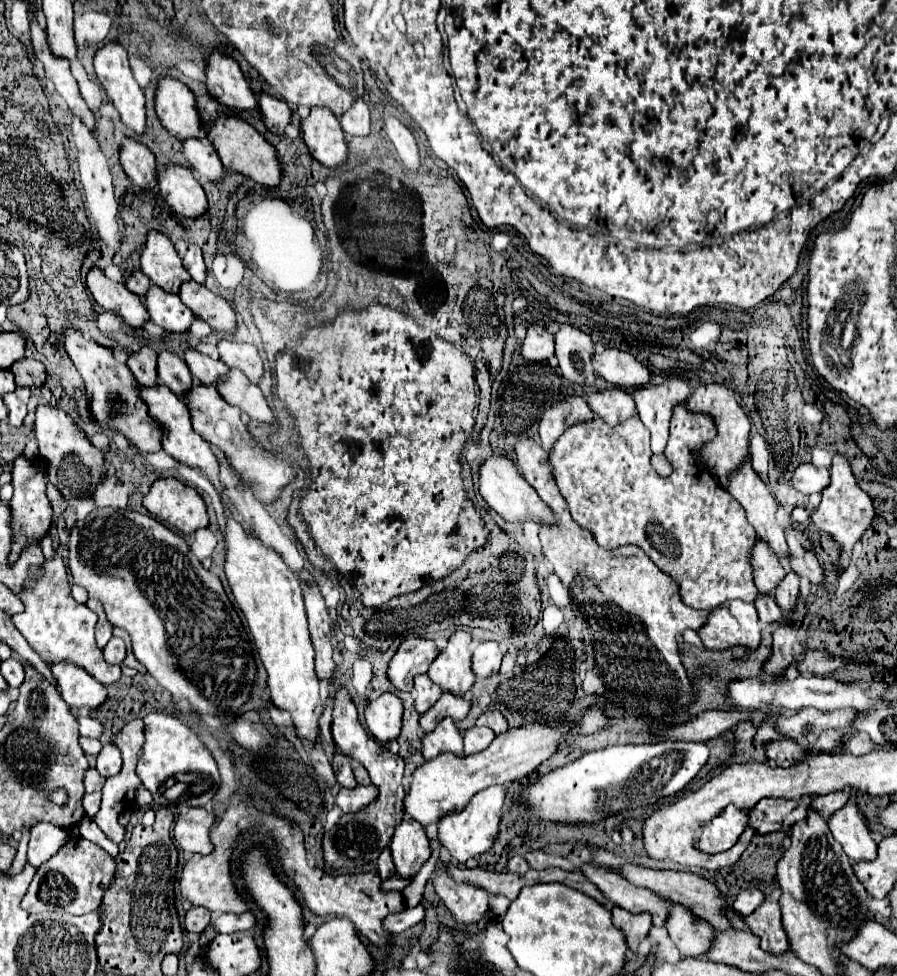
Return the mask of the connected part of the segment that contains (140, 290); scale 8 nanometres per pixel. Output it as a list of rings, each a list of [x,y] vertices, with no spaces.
[[[137,270],[137,272],[133,272],[133,274],[127,278],[125,286],[127,286],[133,294],[137,294],[137,296],[145,296],[147,290],[149,290],[149,286],[151,286],[151,282],[149,282],[149,278],[145,278],[145,276]]]

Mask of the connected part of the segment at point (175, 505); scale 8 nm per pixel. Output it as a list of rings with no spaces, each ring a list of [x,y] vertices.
[[[161,478],[151,486],[143,506],[155,520],[181,532],[183,536],[193,534],[199,528],[209,526],[207,506],[197,490],[185,486],[175,478]]]

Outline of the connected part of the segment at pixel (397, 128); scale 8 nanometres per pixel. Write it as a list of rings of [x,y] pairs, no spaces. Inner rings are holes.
[[[395,116],[385,118],[385,132],[387,132],[389,140],[393,142],[403,166],[413,174],[419,172],[421,160],[419,160],[419,150],[417,150],[417,142],[415,142],[413,132],[405,124],[401,124]]]

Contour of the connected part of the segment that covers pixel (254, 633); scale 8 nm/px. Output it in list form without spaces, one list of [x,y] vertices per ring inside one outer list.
[[[227,516],[227,564],[225,564],[225,574],[231,586],[231,592],[235,598],[241,613],[249,624],[249,634],[255,650],[269,674],[269,690],[275,708],[285,710],[293,718],[293,726],[297,736],[315,746],[321,738],[319,732],[319,718],[323,714],[323,704],[319,698],[319,678],[315,674],[313,666],[313,644],[309,638],[309,628],[307,628],[307,616],[305,616],[305,606],[303,606],[303,596],[301,596],[301,584],[297,574],[273,552],[269,550],[257,536],[247,536],[243,526],[235,522],[231,516]]]

